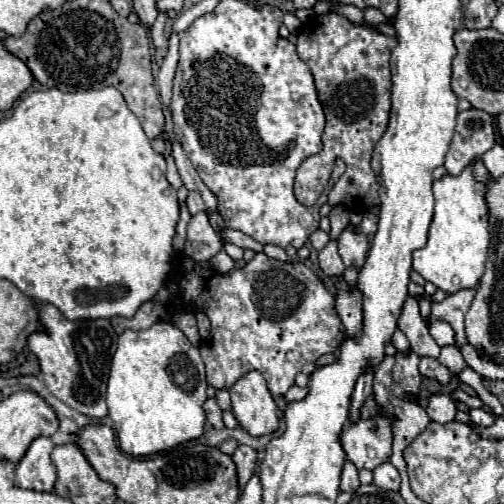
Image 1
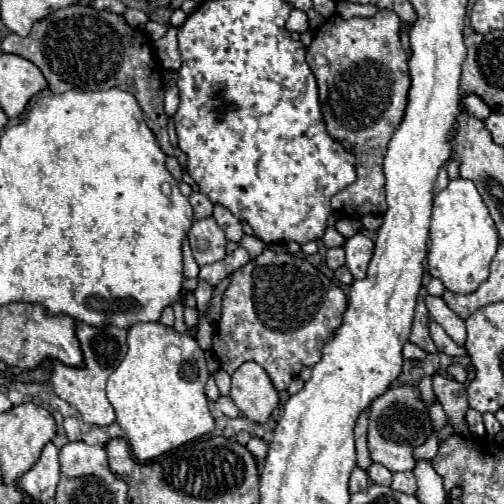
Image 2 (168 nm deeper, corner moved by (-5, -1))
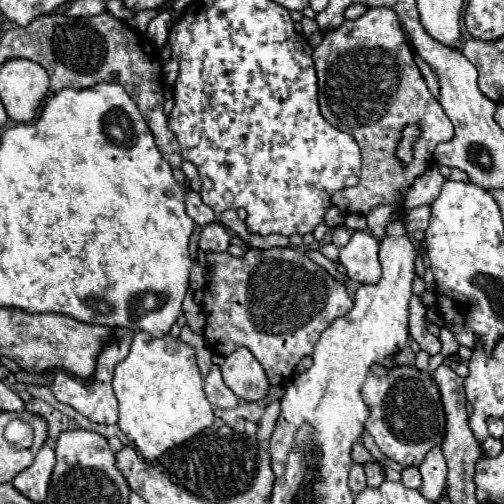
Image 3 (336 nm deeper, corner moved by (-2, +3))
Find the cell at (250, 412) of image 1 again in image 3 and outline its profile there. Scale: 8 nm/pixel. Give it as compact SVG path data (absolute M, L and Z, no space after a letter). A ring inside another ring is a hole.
M237 348L231 356L227 356L221 366L221 374L233 394L247 402L263 400L269 392L265 370L247 348Z

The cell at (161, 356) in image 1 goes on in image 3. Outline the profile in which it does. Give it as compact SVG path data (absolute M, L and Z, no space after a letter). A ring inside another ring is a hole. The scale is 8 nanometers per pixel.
M137 332L133 336L129 356L115 368L113 390L119 400L119 428L135 444L145 460L159 458L165 450L185 442L187 438L213 424L213 408L203 392L203 378L197 368L195 350L179 338L165 336L149 340L147 332Z

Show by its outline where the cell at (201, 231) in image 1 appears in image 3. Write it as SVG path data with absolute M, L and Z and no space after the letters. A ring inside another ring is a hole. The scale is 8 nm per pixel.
M211 222L203 226L199 234L199 248L203 252L227 252L229 232L219 222Z

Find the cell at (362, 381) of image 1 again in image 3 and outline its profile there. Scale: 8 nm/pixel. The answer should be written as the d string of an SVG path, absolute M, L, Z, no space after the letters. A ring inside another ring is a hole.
M365 462L363 468L365 468L365 474L367 474L367 484L369 484L369 486L377 486L377 484L381 484L381 482L385 480L383 474L381 474L381 466L379 466L379 464L375 464L375 462Z

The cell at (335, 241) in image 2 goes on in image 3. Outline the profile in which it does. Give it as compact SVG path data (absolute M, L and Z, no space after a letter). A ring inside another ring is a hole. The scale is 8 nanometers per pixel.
M345 226L333 228L333 244L335 244L337 248L343 248L343 246L349 242L349 236L351 236L351 232L349 232Z

